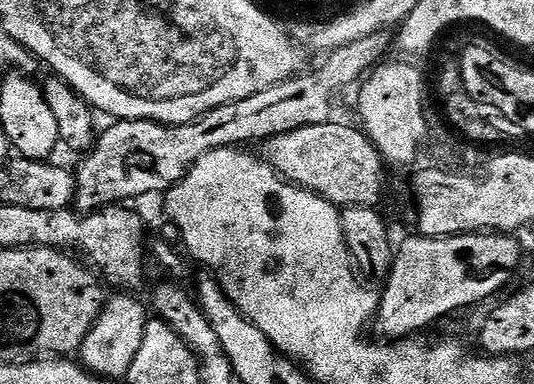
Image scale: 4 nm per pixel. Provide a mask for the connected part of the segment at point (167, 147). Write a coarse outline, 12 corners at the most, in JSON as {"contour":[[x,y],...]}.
{"contour":[[391,29],[193,123],[111,123],[74,208],[166,194],[209,151],[325,125]]}

